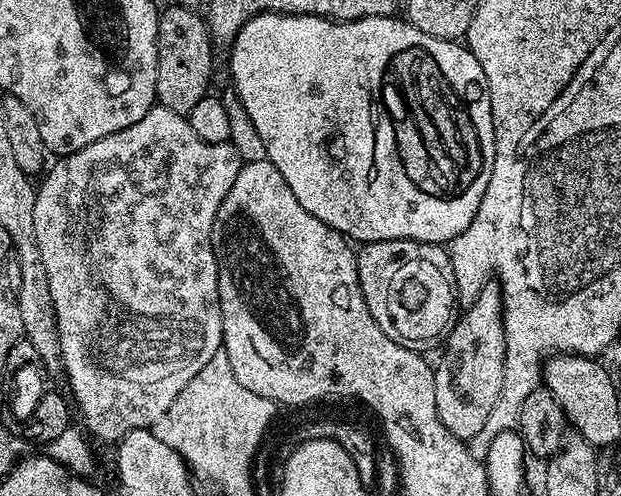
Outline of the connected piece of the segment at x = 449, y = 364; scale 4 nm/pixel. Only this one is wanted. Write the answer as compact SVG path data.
M490 281L481 288L479 294L471 300L469 307L460 312L457 323L451 329L451 333L445 338L441 360L435 363L433 367L433 376L435 377L435 409L439 409L439 421L443 421L445 428L450 431L457 439L473 441L476 435L480 436L487 425L487 417L491 417L491 409L495 409L495 401L499 401L501 390L503 389L503 369L505 368L505 309L501 306L501 285L500 282Z

